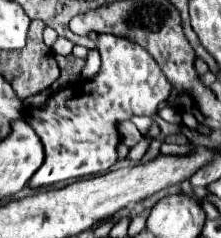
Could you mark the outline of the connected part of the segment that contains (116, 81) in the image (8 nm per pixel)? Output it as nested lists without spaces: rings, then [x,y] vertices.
[[[100,35],[96,47],[100,49],[102,67],[92,81],[64,87],[52,93],[40,107],[30,107],[24,113],[24,121],[36,131],[46,151],[42,167],[28,181],[32,189],[108,171],[118,161],[118,119],[154,115],[158,105],[170,95],[168,79],[154,57],[140,45],[124,37]]]

